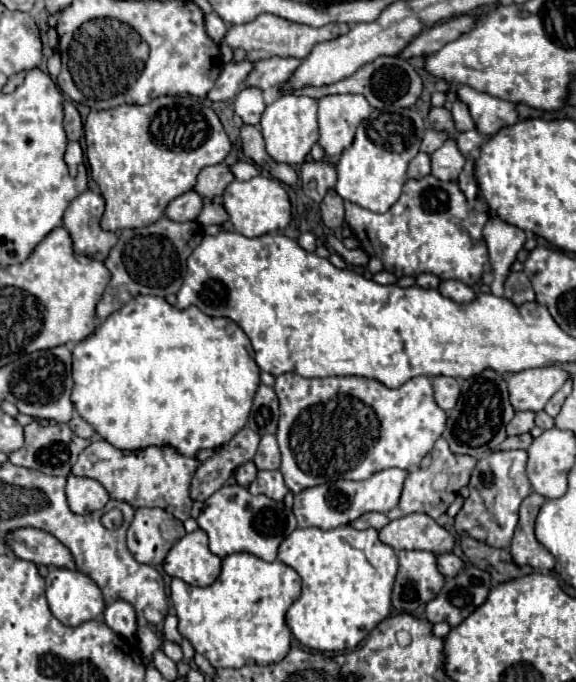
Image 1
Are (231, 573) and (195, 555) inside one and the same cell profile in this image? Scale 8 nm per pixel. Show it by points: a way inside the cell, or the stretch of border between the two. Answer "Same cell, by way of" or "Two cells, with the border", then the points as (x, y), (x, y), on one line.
Two cells, with the border (173, 578), (182, 579), (189, 585), (208, 587), (221, 574), (222, 558)

